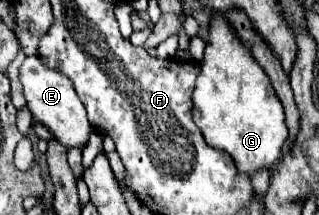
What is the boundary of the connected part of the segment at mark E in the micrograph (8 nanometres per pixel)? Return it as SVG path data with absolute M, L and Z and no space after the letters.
M27 56L19 74L21 74L21 84L25 88L27 106L33 112L33 118L43 122L65 148L83 150L87 140L89 140L91 126L89 126L89 120L87 120L85 106L77 98L77 92L73 90L73 84L69 82L69 78L65 78L63 74L43 66L37 56Z

